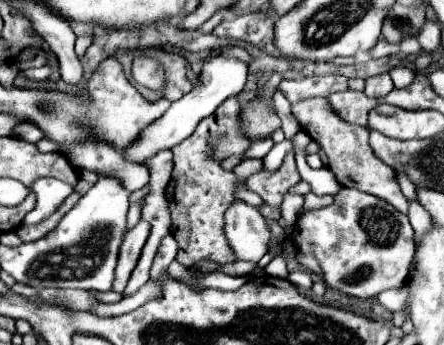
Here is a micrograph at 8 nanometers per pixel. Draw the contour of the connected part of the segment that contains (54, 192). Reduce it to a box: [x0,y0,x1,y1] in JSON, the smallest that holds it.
[22,178,74,224]

